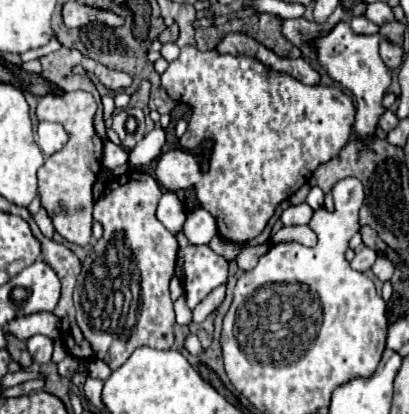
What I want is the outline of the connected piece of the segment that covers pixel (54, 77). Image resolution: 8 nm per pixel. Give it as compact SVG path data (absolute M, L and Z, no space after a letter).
M60 48L58 52L52 52L44 58L40 58L42 66L44 66L44 72L42 76L56 84L58 88L62 88L64 92L72 92L72 90L86 90L90 94L94 94L96 100L100 100L100 94L96 90L96 86L92 84L92 80L88 76L76 76L72 74L72 68L76 64L82 62L82 56L80 52L72 50L72 48Z

